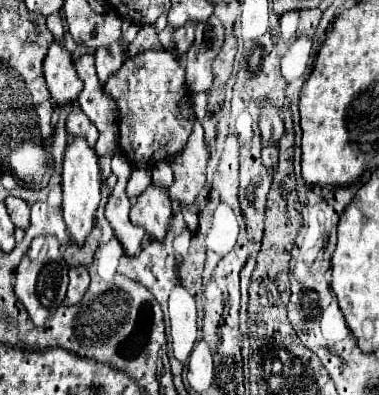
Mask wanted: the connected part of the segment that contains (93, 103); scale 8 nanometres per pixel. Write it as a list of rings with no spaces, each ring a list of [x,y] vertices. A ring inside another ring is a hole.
[[[86,54],[76,60],[76,70],[84,80],[84,88],[78,96],[82,112],[96,124],[100,138],[96,142],[96,154],[114,154],[118,150],[118,132],[116,132],[116,102],[104,94],[104,86],[100,84],[94,68],[94,56]]]

